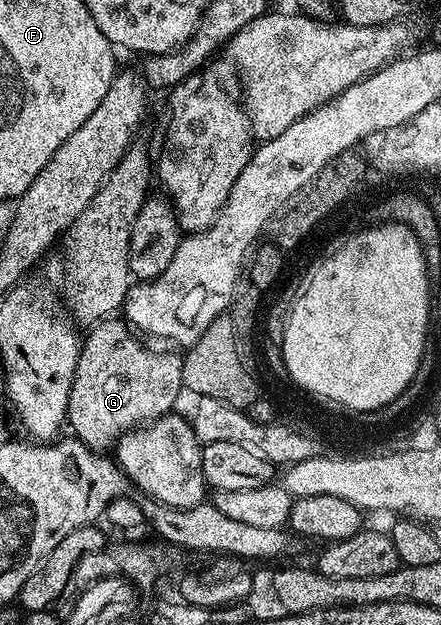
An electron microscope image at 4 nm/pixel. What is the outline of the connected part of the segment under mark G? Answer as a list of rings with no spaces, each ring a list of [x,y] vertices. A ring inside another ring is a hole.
[[[102,319],[84,334],[67,425],[73,428],[72,436],[89,449],[100,450],[104,441],[112,442],[128,430],[159,420],[176,406],[177,396],[183,393],[182,354],[152,353],[140,339],[121,319]]]

